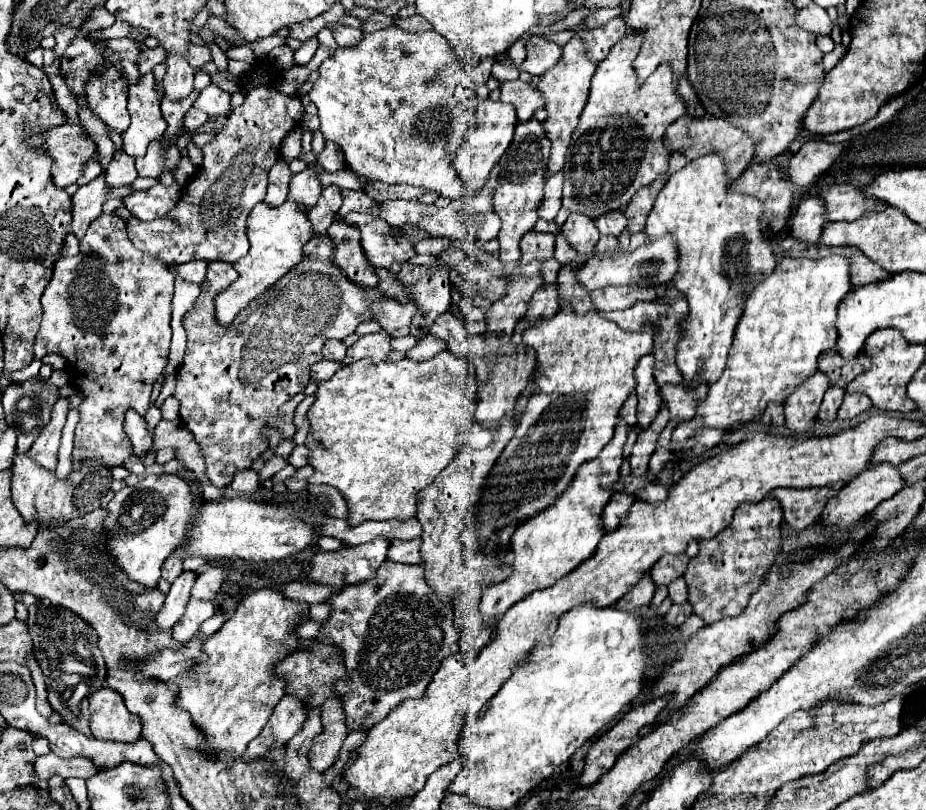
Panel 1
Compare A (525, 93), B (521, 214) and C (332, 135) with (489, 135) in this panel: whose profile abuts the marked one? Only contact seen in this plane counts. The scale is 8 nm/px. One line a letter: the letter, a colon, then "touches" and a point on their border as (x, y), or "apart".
A: touches (511, 106)
B: touches (511, 141)
C: touches (462, 139)

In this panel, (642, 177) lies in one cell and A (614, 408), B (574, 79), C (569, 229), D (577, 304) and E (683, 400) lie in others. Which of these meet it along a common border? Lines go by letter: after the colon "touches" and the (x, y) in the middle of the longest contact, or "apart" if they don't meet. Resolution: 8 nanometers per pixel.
A: apart
B: touches (578, 118)
C: touches (584, 215)
D: apart
E: apart

